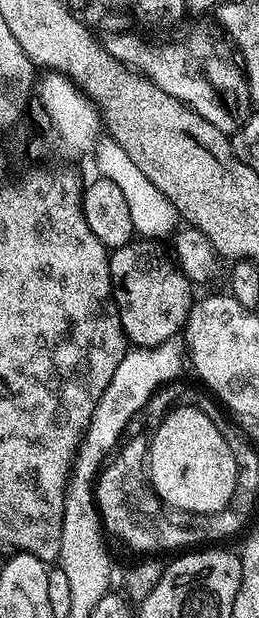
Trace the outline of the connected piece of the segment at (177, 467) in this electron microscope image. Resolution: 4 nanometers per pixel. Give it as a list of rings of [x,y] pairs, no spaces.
[[[179,404],[178,409],[174,409],[162,422],[158,425],[158,430],[154,433],[154,438],[148,441],[148,476],[150,484],[155,493],[158,494],[159,499],[163,501],[167,506],[170,505],[174,509],[183,509],[186,513],[218,513],[221,514],[223,510],[229,505],[232,499],[232,491],[236,487],[236,464],[233,458],[231,450],[228,448],[228,443],[224,443],[224,437],[216,431],[216,423],[212,423],[208,419],[208,415],[204,415],[204,412],[193,409],[192,406],[186,406]]]

